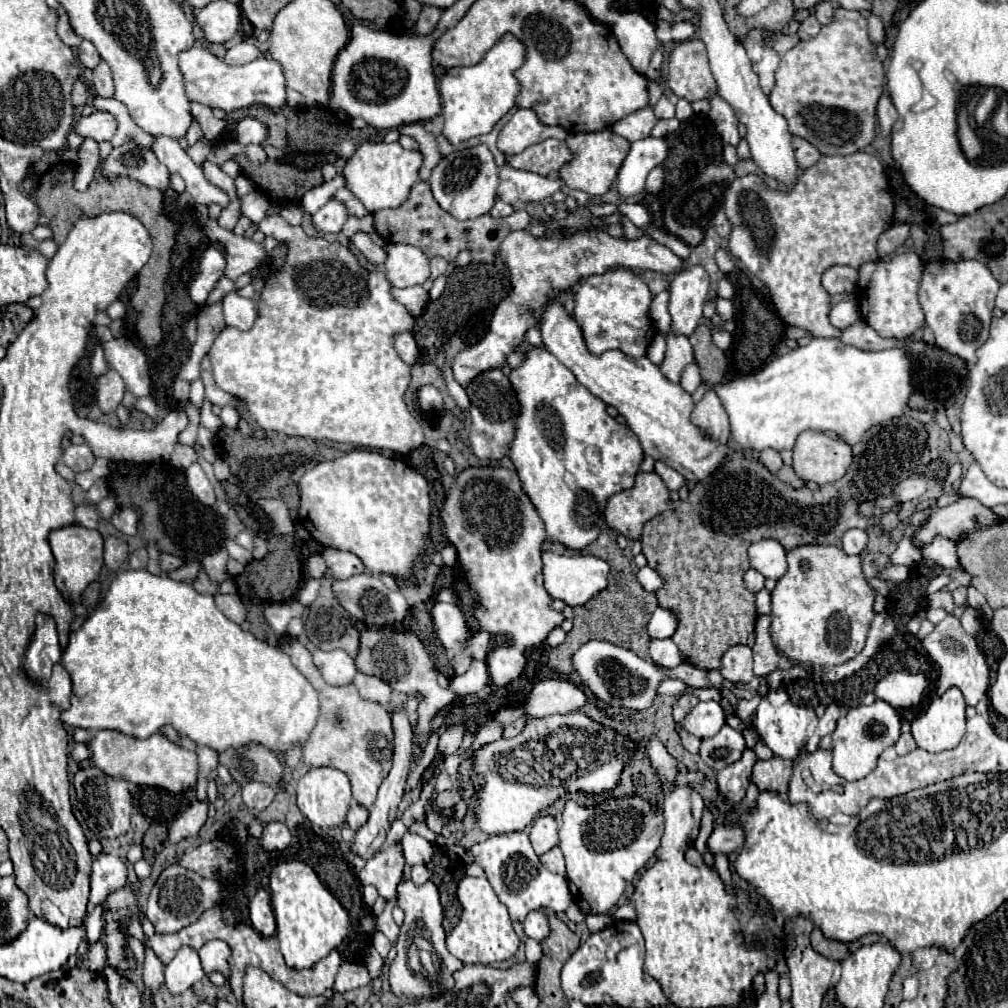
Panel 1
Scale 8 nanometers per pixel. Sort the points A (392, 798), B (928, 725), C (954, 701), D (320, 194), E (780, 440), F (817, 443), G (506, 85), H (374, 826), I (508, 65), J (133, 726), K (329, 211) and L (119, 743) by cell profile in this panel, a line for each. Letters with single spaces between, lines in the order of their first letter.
A H
B C
D
E
F
G I
J
K
L

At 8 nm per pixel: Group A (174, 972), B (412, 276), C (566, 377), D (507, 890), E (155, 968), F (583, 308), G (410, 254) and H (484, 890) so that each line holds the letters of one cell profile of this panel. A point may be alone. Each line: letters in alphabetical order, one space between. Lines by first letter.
A
B G
C
D
E
F
H

